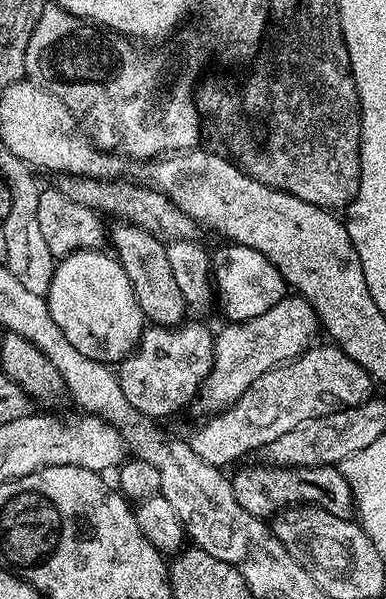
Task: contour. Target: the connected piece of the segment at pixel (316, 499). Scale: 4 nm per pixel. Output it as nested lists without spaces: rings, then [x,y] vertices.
[[[268,466],[244,467],[237,475],[231,476],[234,498],[242,509],[253,513],[263,512],[264,483],[269,483],[276,490],[276,499],[280,505],[315,505],[334,513],[334,517],[352,519],[356,510],[356,499],[352,495],[346,477],[339,466],[284,467]]]

